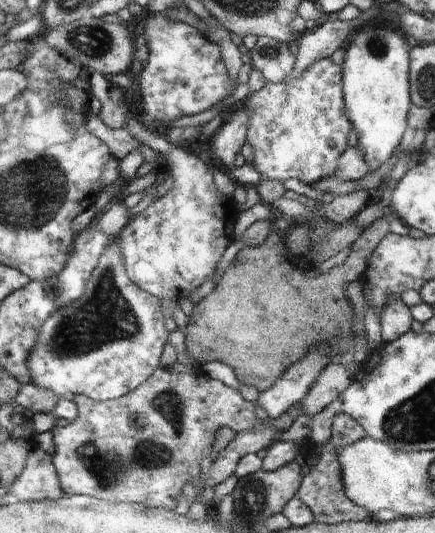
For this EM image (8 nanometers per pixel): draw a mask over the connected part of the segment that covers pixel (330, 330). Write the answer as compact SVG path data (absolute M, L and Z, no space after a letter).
M390 212L381 216L364 229L358 237L358 243L341 264L337 264L329 273L310 265L308 259L296 256L287 249L277 234L277 229L269 232L260 245L245 246L240 249L232 264L211 293L196 304L189 304L189 322L184 331L185 347L190 359L195 362L219 360L234 369L235 377L241 383L253 385L264 392L269 390L279 378L295 363L306 357L306 353L315 344L325 344L330 349L330 361L340 361L345 352L354 354L359 348L355 335L350 332L349 314L351 308L345 299L345 281L343 271L347 273L347 283L362 277L366 270L367 259L372 255L376 245L389 231L389 223L393 216Z

